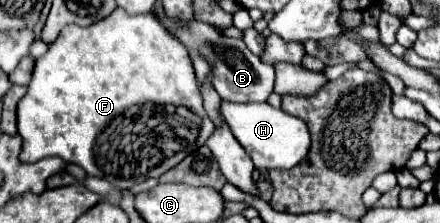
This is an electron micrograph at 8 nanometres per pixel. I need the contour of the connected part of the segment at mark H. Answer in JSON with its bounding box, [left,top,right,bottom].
[222,103,310,169]

